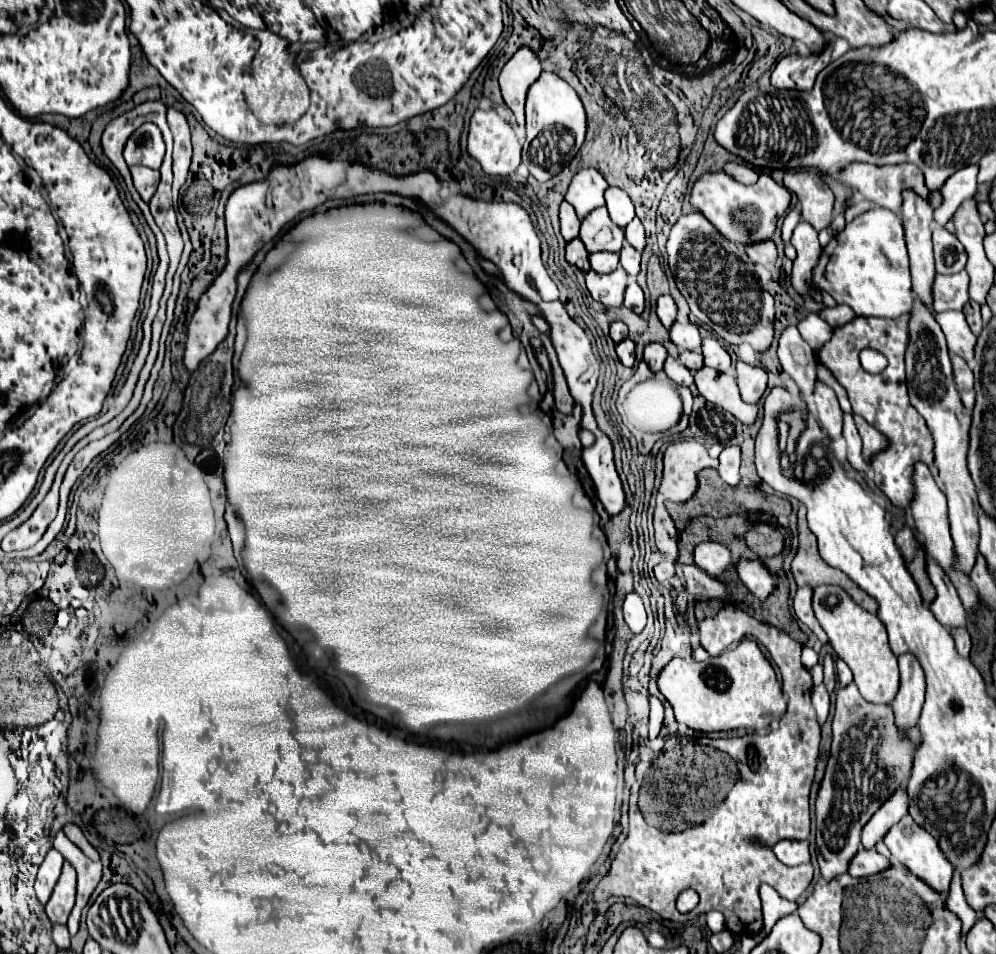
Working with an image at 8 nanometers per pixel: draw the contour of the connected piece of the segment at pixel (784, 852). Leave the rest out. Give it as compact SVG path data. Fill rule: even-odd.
M783 839L773 847L777 859L789 867L809 863L811 853L809 853L809 841L797 841L797 839Z

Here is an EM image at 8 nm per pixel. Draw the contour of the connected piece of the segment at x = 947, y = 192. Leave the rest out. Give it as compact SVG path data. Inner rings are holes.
M967 165L963 169L959 169L957 173L953 173L941 187L943 203L935 209L935 223L946 225L946 229L950 233L954 232L951 217L965 199L975 195L975 189L977 189L977 165Z

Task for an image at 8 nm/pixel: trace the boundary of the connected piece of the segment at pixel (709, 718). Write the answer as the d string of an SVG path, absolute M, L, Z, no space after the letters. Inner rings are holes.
M743 639L737 649L703 663L681 657L671 659L659 675L659 689L673 705L679 723L705 733L739 727L765 729L787 709L775 669L753 639Z

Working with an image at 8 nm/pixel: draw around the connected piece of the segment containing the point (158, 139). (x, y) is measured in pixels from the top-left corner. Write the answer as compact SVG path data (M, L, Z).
M143 123L137 127L125 143L123 157L129 167L145 165L149 169L159 169L165 157L165 143L159 127L155 127L155 123Z

